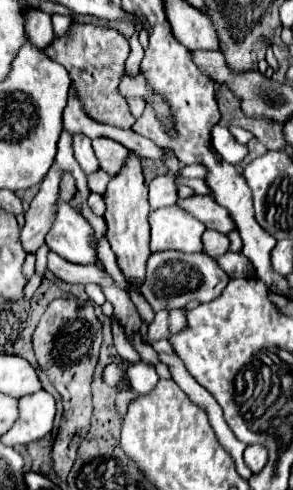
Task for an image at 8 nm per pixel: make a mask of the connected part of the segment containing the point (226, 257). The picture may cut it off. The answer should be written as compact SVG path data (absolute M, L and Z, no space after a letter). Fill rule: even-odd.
M228 250L226 254L218 256L216 262L218 262L218 266L222 266L222 270L226 270L226 274L230 278L244 278L244 276L250 278L250 272L252 272L252 276L256 276L254 274L254 264L240 252L230 252Z

